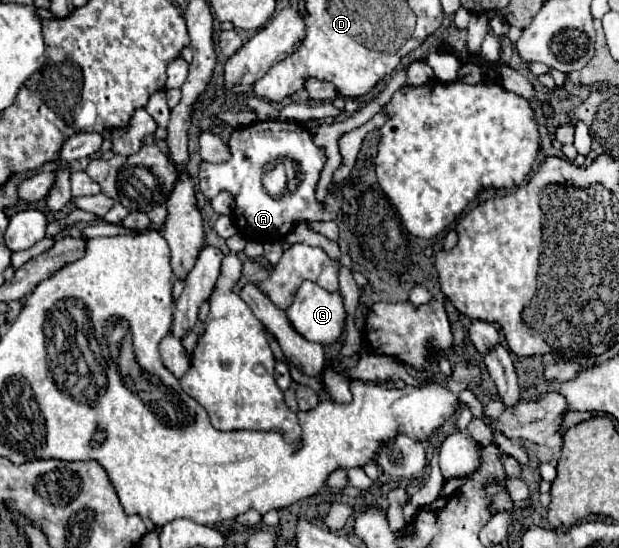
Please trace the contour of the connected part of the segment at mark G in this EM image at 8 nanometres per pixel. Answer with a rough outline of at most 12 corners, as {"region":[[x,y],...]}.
{"region":[[304,280],[286,308],[310,342],[334,344],[346,324],[340,292]]}

